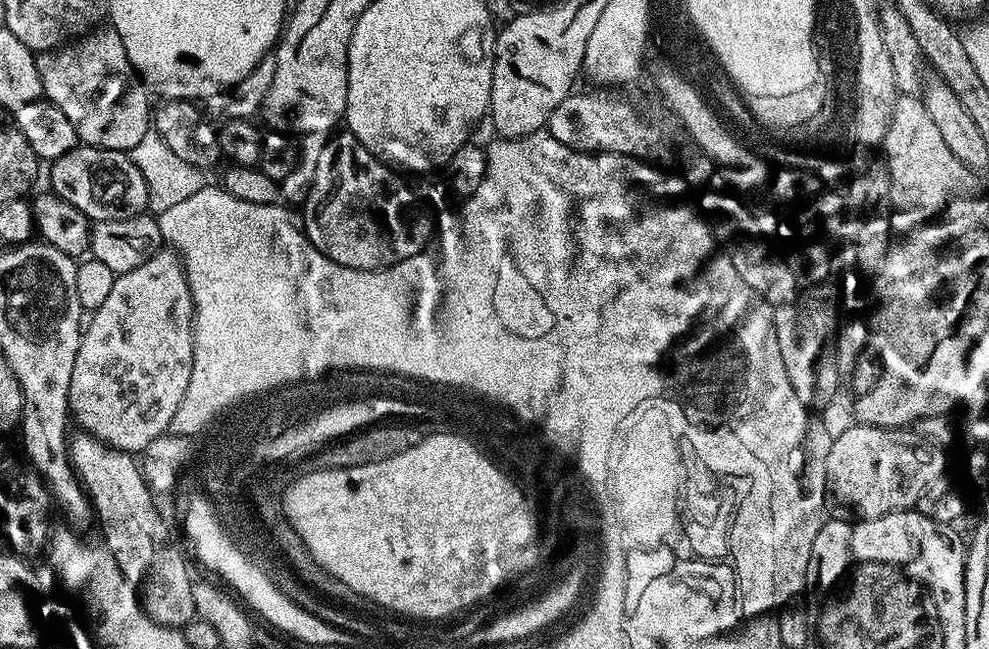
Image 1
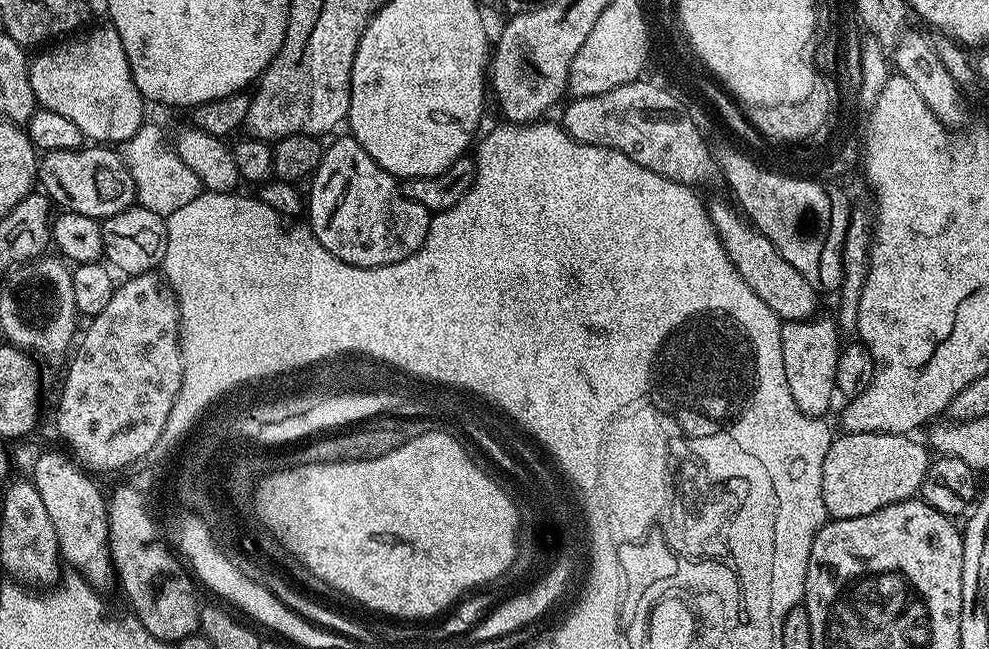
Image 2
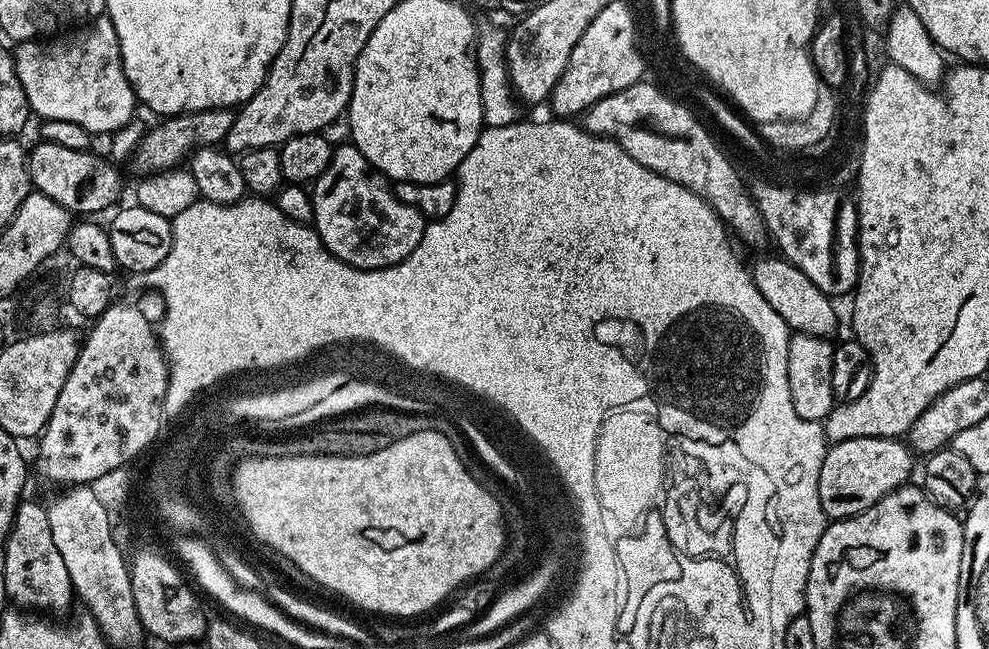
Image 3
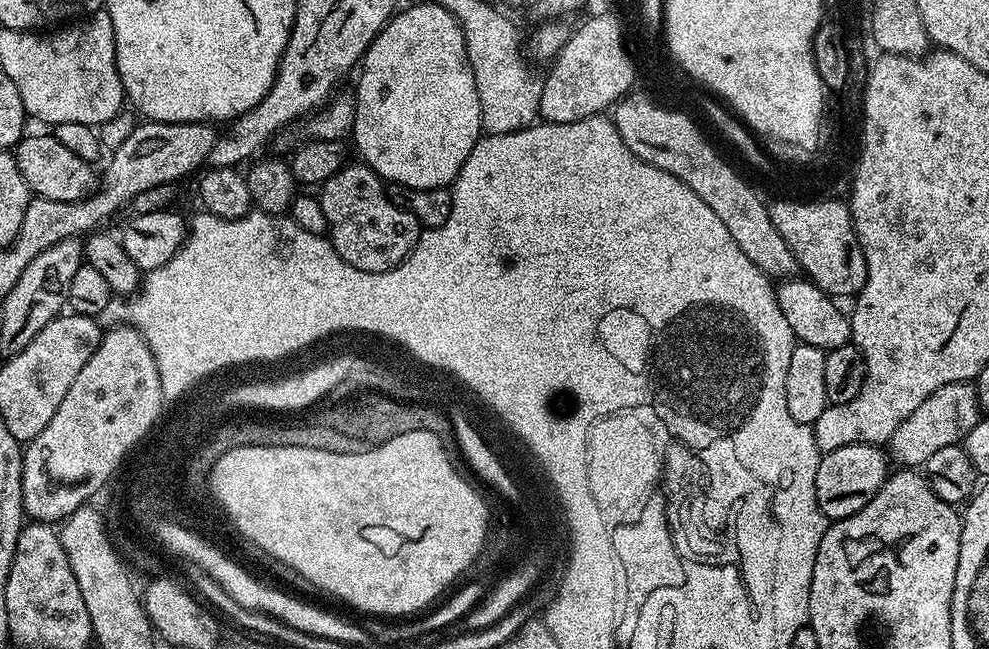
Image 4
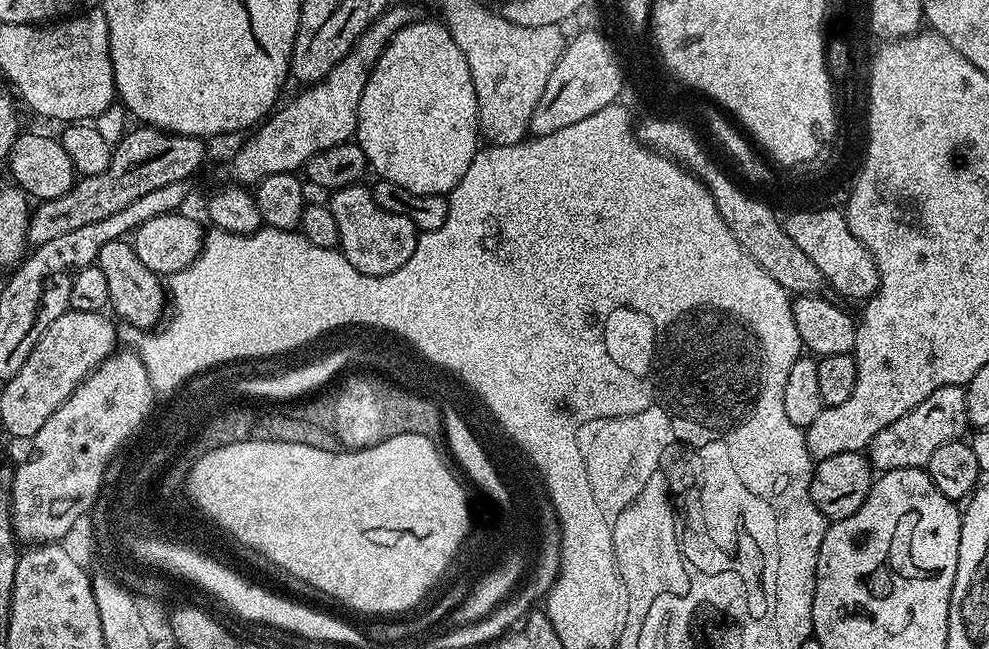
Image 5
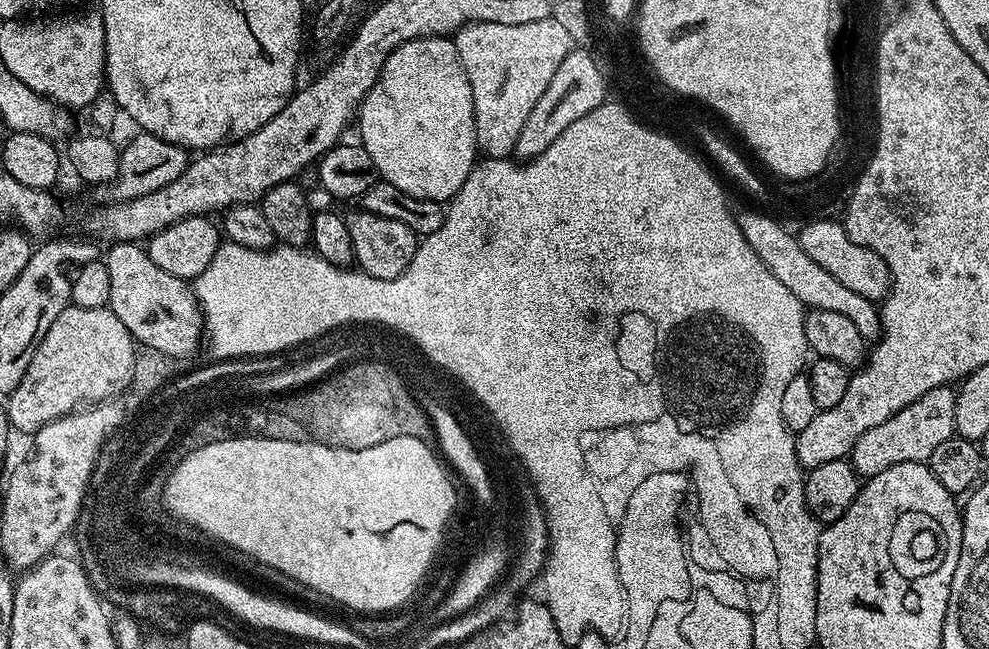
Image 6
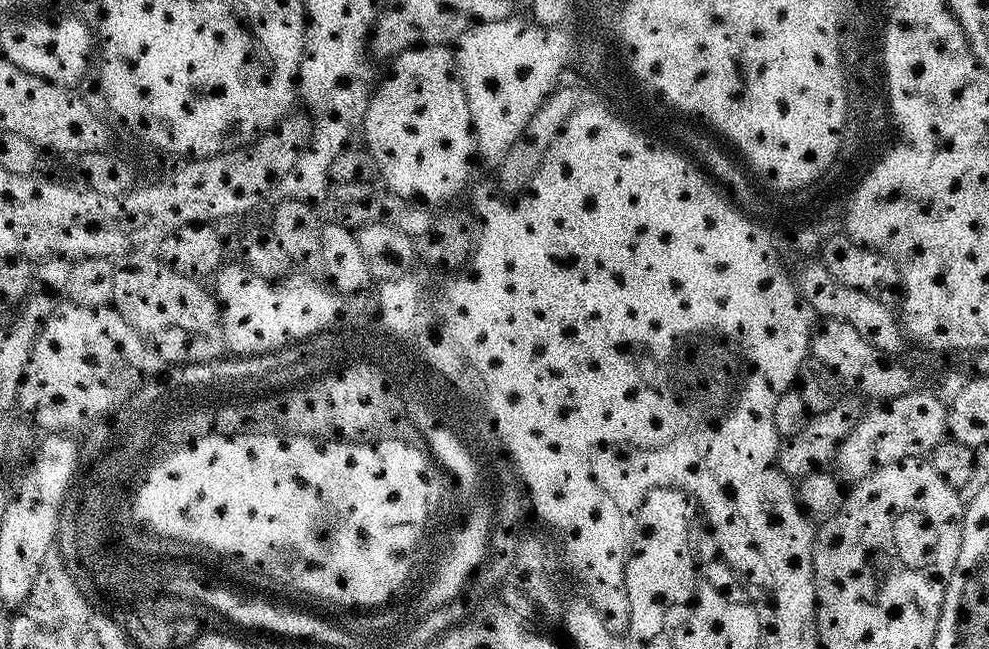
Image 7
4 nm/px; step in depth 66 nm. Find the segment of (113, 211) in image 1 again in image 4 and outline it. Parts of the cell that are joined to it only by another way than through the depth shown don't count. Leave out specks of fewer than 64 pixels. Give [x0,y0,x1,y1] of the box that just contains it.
[14,135,98,202]

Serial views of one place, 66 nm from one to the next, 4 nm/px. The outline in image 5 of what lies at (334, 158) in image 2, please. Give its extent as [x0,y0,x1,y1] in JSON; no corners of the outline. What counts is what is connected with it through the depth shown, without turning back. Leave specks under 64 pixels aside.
[326,183,418,276]

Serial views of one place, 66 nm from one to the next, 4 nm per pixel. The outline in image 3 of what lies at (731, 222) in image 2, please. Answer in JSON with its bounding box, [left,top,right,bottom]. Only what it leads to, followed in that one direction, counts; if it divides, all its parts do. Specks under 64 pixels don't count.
[751,254,836,337]

